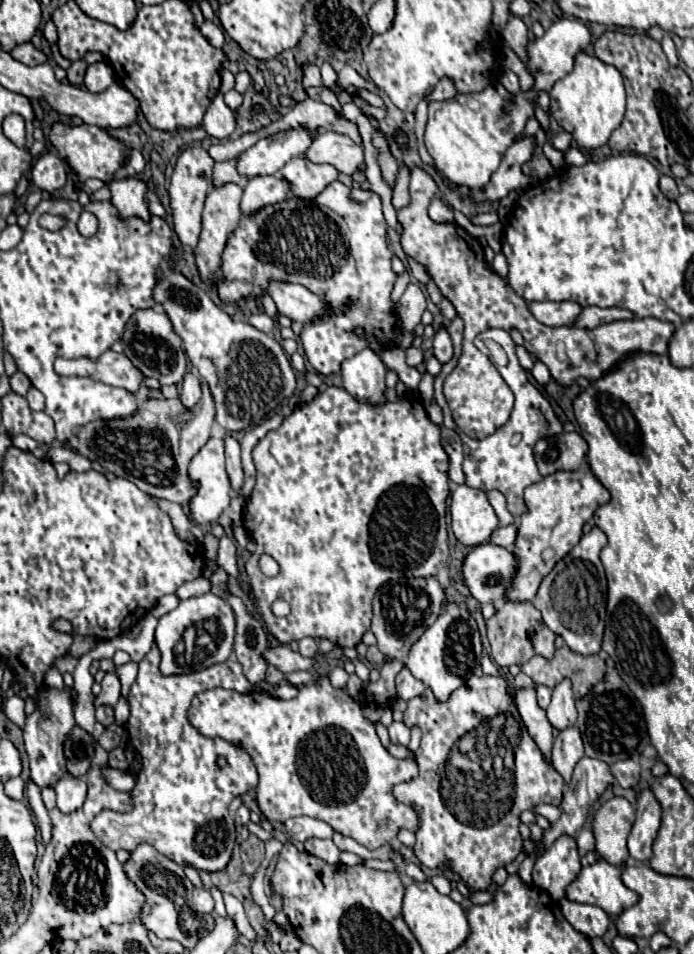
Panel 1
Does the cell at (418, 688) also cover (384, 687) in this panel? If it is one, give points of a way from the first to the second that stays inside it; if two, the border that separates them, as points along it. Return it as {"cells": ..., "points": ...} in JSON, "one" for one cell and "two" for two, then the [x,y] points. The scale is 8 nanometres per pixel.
{"cells":"two","points":[[397,697],[395,680],[398,676],[398,673],[400,673],[400,671],[405,666]]}

